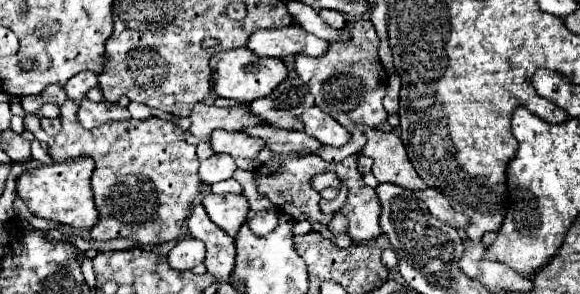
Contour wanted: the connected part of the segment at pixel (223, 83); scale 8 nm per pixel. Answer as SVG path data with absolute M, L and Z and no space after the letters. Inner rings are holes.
M232 49L232 51L220 51L212 57L212 81L214 81L214 93L224 99L238 101L242 105L252 103L254 99L268 97L284 79L288 77L288 69L282 59L272 57L258 57L250 49Z

